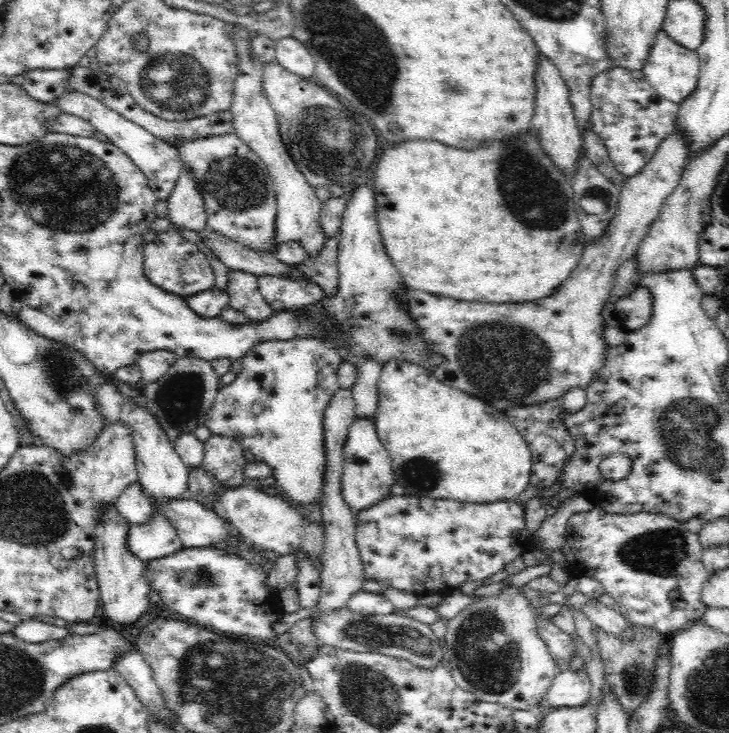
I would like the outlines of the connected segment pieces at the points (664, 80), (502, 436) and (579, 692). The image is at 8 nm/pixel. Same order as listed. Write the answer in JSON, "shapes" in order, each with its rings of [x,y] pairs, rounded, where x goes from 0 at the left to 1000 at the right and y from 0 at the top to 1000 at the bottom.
{"shapes":[[[[911,42],[901,44],[898,59],[892,67],[883,89],[883,106],[903,124],[905,131],[923,141],[933,142],[952,126],[959,104],[959,79],[955,70],[944,68],[919,53]]],[[[532,492],[524,501],[517,525],[516,587],[534,617],[540,658],[554,664],[557,675],[667,688],[705,682],[722,668],[731,633],[728,614],[709,584],[697,576],[691,561],[601,521],[591,505],[560,492]]],[[[768,915],[750,941],[746,958],[757,967],[804,962],[809,952],[809,926],[798,917]]]]}

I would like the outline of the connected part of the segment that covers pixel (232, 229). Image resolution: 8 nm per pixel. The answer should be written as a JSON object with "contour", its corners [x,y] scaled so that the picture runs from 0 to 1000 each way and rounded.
{"contour":[[[324,181],[287,186],[243,199],[248,222],[262,229],[284,286],[284,310],[350,342],[376,348],[380,273],[365,225]]]}

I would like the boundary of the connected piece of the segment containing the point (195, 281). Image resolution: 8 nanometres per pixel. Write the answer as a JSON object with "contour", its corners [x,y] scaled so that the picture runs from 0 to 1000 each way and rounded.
{"contour":[[[235,311],[215,318],[207,330],[198,334],[196,371],[207,387],[250,407],[289,396],[295,390],[294,371],[283,348],[272,340],[272,334]]]}

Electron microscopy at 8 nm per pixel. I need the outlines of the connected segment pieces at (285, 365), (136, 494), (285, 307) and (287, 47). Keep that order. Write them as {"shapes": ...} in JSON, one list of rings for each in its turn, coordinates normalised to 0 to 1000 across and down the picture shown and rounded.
{"shapes":[[[[428,461],[417,464],[398,464],[398,467],[359,467],[339,486],[329,490],[333,495],[333,503],[324,512],[322,518],[316,524],[306,524],[298,535],[292,554],[283,562],[280,580],[283,580],[291,593],[309,595],[324,600],[335,615],[343,615],[350,622],[351,629],[359,629],[374,638],[374,651],[379,652],[379,668],[398,682],[409,688],[431,688],[442,677],[442,649],[444,649],[444,591],[442,589],[443,563],[455,539],[466,529],[464,518],[464,506],[466,498],[472,494],[471,488],[460,476],[451,473],[446,467],[438,467]]],[[[187,655],[178,663],[173,663],[167,668],[167,674],[156,685],[162,698],[178,715],[192,715],[192,712],[203,712],[206,709],[207,681],[198,671],[199,668]]],[[[364,374],[351,378],[351,383],[357,401],[374,426],[418,422],[446,407],[444,394],[420,377],[403,381]]],[[[390,50],[377,57],[377,80],[394,98],[416,108],[429,108],[432,87],[428,75],[406,52]]]]}

